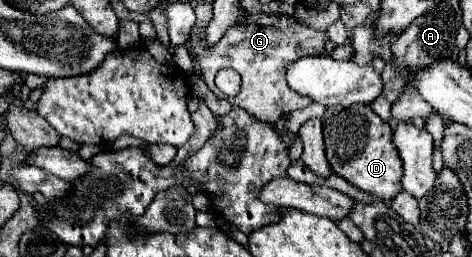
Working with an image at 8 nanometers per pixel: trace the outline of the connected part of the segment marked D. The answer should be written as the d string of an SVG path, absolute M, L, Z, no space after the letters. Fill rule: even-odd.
M353 104L349 108L329 106L323 114L323 136L325 154L331 170L351 182L355 188L369 192L381 200L391 200L401 192L403 164L399 152L393 144L393 128L389 122L381 120L365 104ZM365 140L365 144L363 144Z

